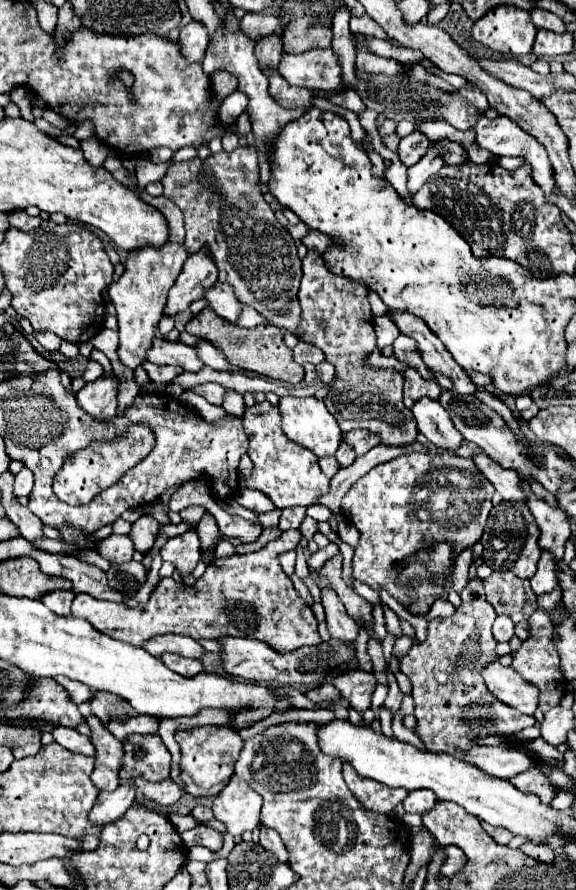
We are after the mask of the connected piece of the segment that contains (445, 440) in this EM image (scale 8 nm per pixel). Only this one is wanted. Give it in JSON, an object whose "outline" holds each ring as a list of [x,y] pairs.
{"outline":[[[422,397],[412,407],[414,419],[418,423],[418,431],[434,443],[442,451],[456,451],[464,443],[464,437],[458,433],[458,429],[452,425],[452,419],[448,417],[446,409],[428,397]]]}

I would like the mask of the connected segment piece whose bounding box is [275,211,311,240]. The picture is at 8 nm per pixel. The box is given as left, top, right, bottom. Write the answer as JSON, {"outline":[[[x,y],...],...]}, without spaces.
{"outline":[[[276,211],[275,215],[276,215],[278,221],[280,221],[280,223],[282,223],[282,225],[284,227],[286,227],[286,230],[290,233],[290,235],[292,236],[292,238],[294,240],[297,240],[297,239],[300,240],[300,239],[302,239],[311,230],[303,222],[300,222],[297,225],[290,224],[288,222],[288,220],[286,219],[286,217],[280,211]]]}

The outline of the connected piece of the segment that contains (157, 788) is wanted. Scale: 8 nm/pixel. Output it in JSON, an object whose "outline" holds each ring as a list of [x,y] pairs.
{"outline":[[[136,779],[136,785],[142,789],[142,795],[158,805],[174,805],[180,797],[182,797],[182,791],[170,781],[170,779],[164,779],[160,783],[150,783],[150,781],[144,781],[144,779]]]}

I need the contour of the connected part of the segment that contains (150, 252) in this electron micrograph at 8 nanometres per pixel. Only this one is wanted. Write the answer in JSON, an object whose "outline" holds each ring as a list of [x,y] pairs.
{"outline":[[[168,243],[160,249],[144,247],[134,253],[128,253],[128,259],[124,263],[124,275],[110,285],[110,299],[116,307],[118,317],[118,359],[130,367],[136,369],[146,361],[146,353],[150,347],[150,341],[154,339],[158,321],[164,315],[166,295],[168,289],[174,285],[184,261],[188,259],[186,245],[174,245]]]}

